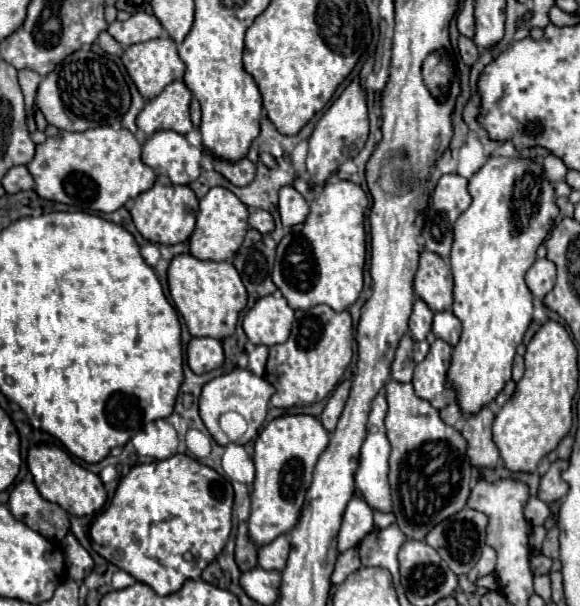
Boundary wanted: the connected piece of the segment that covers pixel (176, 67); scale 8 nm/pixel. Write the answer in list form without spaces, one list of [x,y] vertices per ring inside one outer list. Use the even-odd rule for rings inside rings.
[[[160,36],[160,38],[148,40],[148,42],[128,46],[122,54],[122,62],[124,62],[130,78],[134,80],[136,88],[140,90],[140,94],[146,100],[158,96],[170,82],[180,80],[184,76],[184,62],[180,60],[178,50],[176,50],[176,42],[170,36]]]

